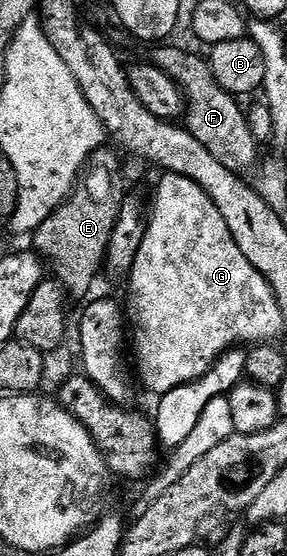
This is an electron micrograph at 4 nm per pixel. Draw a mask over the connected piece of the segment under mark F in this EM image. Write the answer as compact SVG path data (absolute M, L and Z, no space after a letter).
M157 45L152 48L153 55L151 61L171 81L175 81L185 92L185 102L187 110L183 116L184 126L195 137L195 141L201 142L215 157L215 161L220 161L222 165L227 165L227 169L238 173L252 172L258 166L257 150L259 144L255 137L251 135L251 126L248 124L246 108L241 108L238 96L227 93L215 81L215 73L211 73L208 58L192 55L189 51L184 51L181 47L165 47L169 45Z

